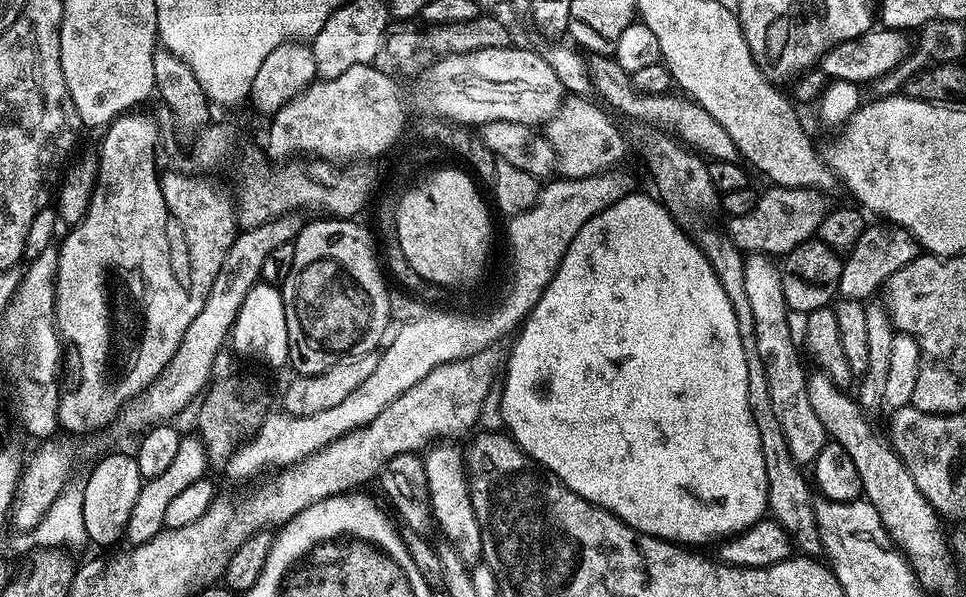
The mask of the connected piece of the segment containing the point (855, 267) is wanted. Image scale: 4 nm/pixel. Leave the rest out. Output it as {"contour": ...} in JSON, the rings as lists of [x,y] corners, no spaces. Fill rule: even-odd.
{"contour":[[[872,222],[865,227],[862,238],[852,248],[851,252],[843,257],[844,269],[840,279],[839,295],[847,300],[867,301],[887,285],[888,280],[895,272],[902,270],[902,266],[921,255],[922,248],[915,236],[907,228],[887,222]]]}

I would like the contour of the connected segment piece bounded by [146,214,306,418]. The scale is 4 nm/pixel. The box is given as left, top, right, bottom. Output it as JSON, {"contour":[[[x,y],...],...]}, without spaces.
{"contour":[[[285,214],[268,220],[262,226],[245,228],[236,237],[226,254],[226,262],[222,262],[222,270],[214,278],[214,286],[210,286],[210,294],[194,322],[186,330],[178,350],[170,358],[168,365],[160,371],[160,377],[146,389],[148,404],[156,418],[171,418],[179,414],[192,400],[197,399],[209,387],[213,379],[212,367],[216,364],[216,355],[220,347],[225,347],[229,339],[232,323],[236,320],[242,302],[246,302],[246,294],[260,280],[262,262],[277,246],[293,243],[300,229],[304,227],[305,217],[300,214]]]}

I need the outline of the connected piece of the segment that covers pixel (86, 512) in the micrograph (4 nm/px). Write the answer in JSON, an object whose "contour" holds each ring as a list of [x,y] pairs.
{"contour":[[[124,450],[112,451],[108,456],[102,457],[91,465],[92,473],[88,481],[83,481],[84,497],[82,498],[82,522],[84,523],[84,535],[89,541],[100,546],[110,546],[122,540],[124,527],[130,518],[130,510],[134,510],[134,502],[140,493],[142,477],[138,470],[138,462],[135,455],[124,453]]]}

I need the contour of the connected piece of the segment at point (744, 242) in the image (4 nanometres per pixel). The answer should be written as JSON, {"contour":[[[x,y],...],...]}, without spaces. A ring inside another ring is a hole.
{"contour":[[[769,187],[769,192],[759,193],[754,210],[745,216],[733,216],[727,221],[729,237],[740,247],[741,252],[751,254],[763,252],[773,258],[787,256],[794,246],[813,239],[820,231],[820,223],[830,210],[830,203],[818,188]]]}

